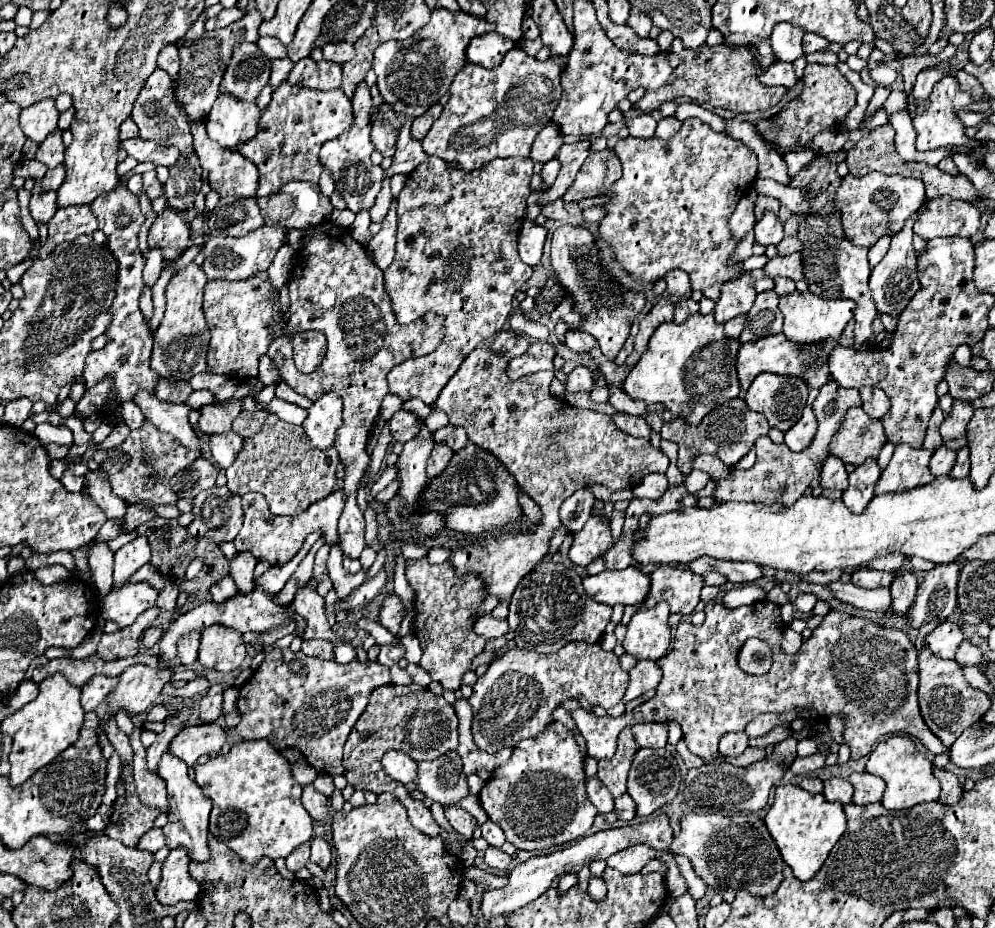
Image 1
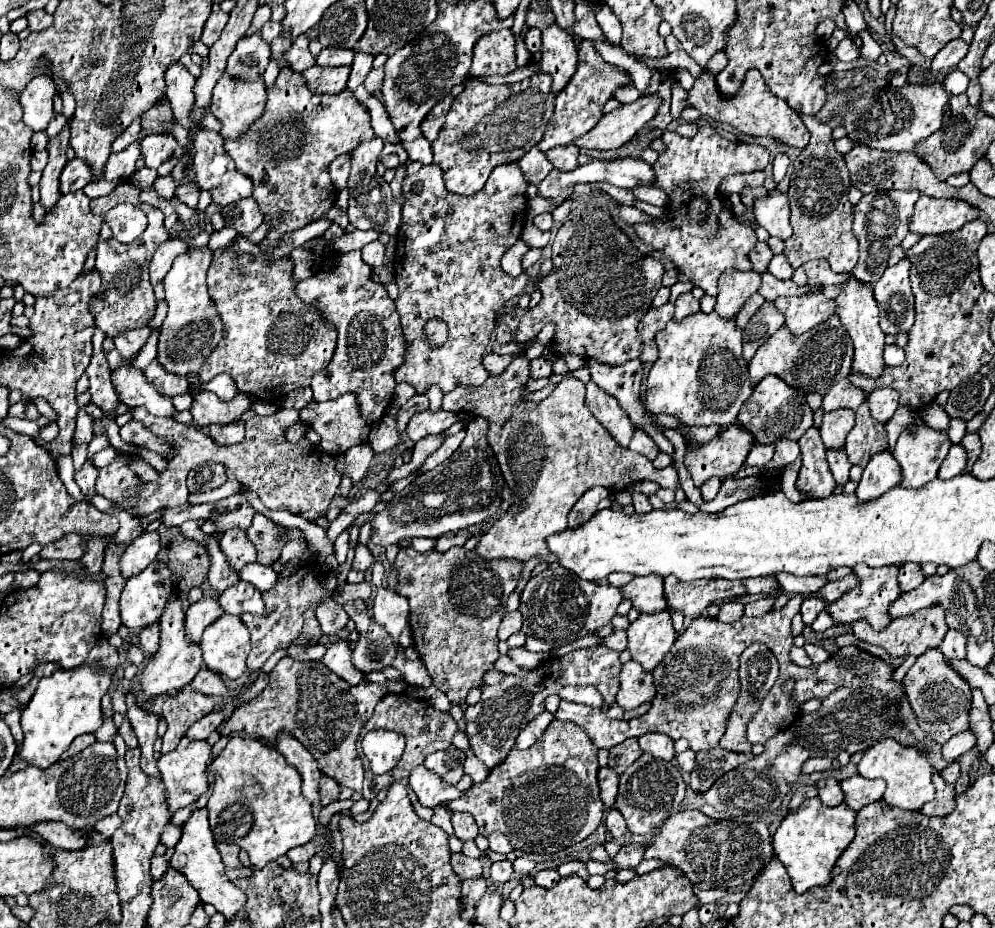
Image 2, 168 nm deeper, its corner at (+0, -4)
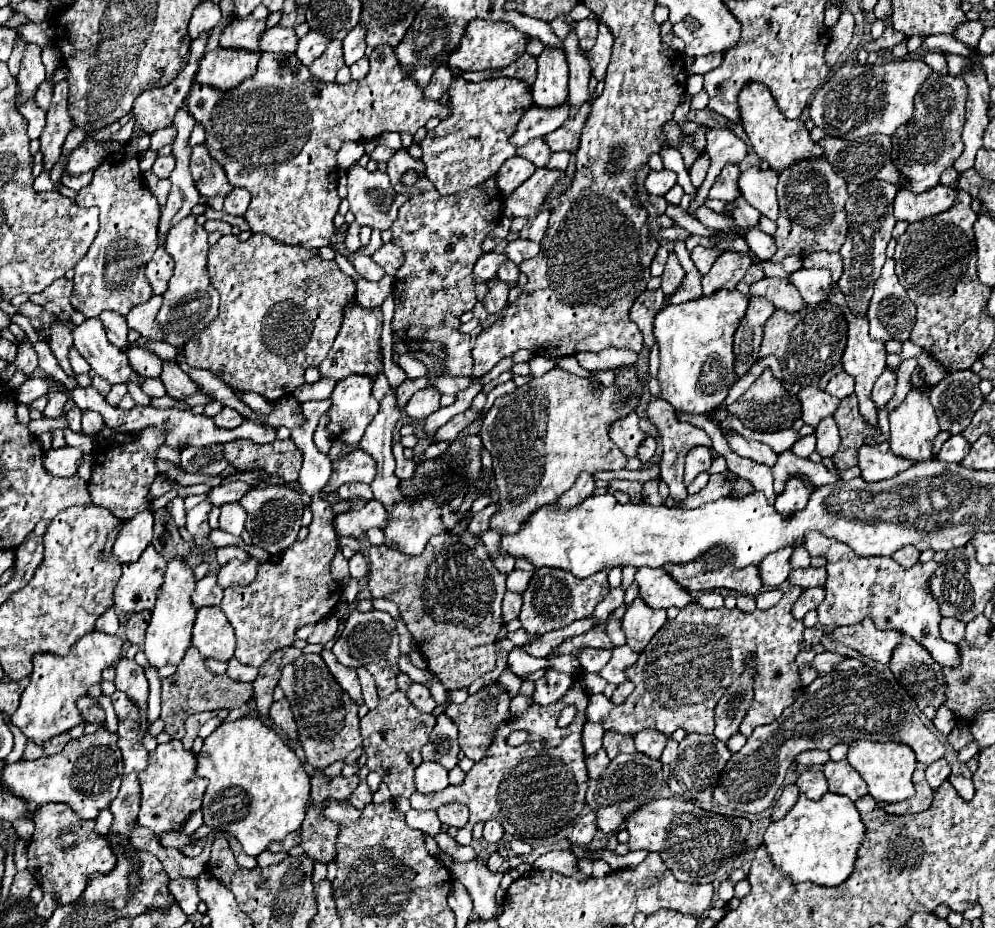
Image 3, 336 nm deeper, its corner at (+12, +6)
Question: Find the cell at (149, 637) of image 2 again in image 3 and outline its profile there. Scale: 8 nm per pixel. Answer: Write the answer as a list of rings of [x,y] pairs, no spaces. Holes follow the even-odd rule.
[[[143,610],[137,614],[131,614],[127,624],[125,624],[125,636],[131,644],[143,646],[145,642],[145,630],[149,626],[149,618],[151,618],[151,610]]]

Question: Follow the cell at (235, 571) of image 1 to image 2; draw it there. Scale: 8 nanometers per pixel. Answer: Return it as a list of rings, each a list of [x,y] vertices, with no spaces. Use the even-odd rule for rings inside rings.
[[[235,528],[235,530],[227,530],[225,534],[221,534],[219,546],[235,572],[239,572],[245,564],[255,562],[255,546],[247,540],[243,530]]]

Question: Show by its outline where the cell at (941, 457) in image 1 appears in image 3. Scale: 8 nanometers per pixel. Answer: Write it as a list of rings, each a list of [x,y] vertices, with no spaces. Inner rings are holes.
[[[951,436],[943,444],[937,460],[941,460],[941,462],[961,462],[965,458],[965,454],[969,452],[969,448],[971,448],[971,444],[963,436]]]

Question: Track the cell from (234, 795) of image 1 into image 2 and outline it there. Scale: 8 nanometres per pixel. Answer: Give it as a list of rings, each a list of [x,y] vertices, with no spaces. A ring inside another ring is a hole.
[[[239,736],[231,738],[225,750],[211,762],[211,772],[215,780],[213,794],[207,802],[207,810],[213,838],[217,842],[229,842],[243,848],[249,854],[249,860],[255,868],[263,868],[267,862],[285,856],[295,846],[311,842],[311,838],[315,836],[317,824],[311,814],[311,804],[301,794],[301,776],[287,764],[285,756],[281,756],[277,750],[267,748],[261,740]]]

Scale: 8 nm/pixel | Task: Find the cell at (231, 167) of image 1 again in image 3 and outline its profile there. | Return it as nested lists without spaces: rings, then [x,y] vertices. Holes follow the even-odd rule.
[[[203,144],[195,146],[191,152],[191,174],[193,174],[195,188],[205,198],[227,196],[233,190],[233,186],[229,186],[223,168],[209,156]]]

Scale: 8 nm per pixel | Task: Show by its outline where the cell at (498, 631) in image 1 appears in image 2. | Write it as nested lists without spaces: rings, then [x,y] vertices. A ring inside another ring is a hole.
[[[511,612],[511,614],[505,614],[503,620],[501,620],[501,628],[499,628],[499,640],[507,640],[511,634],[519,632],[521,630],[521,614],[519,612]]]

